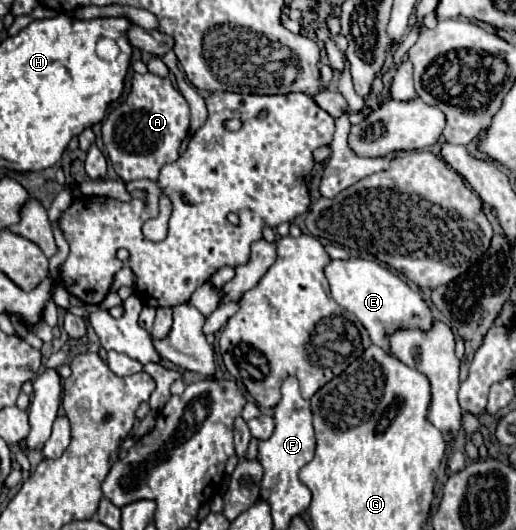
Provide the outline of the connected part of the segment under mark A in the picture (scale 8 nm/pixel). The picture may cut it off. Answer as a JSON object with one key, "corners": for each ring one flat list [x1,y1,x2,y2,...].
{"corners":[[152,72,148,74,134,74,132,76,132,88,130,94,126,96,126,100,114,108,106,120,102,122,102,140,108,152,108,158,116,170,116,174,120,176,122,182,132,182,132,180,156,180,158,172,164,164,174,162,178,158,178,148,182,144,182,140,188,134,188,126,190,126,190,112,188,112,188,102,184,100,184,96,172,86,170,78,160,78,154,76]]}

